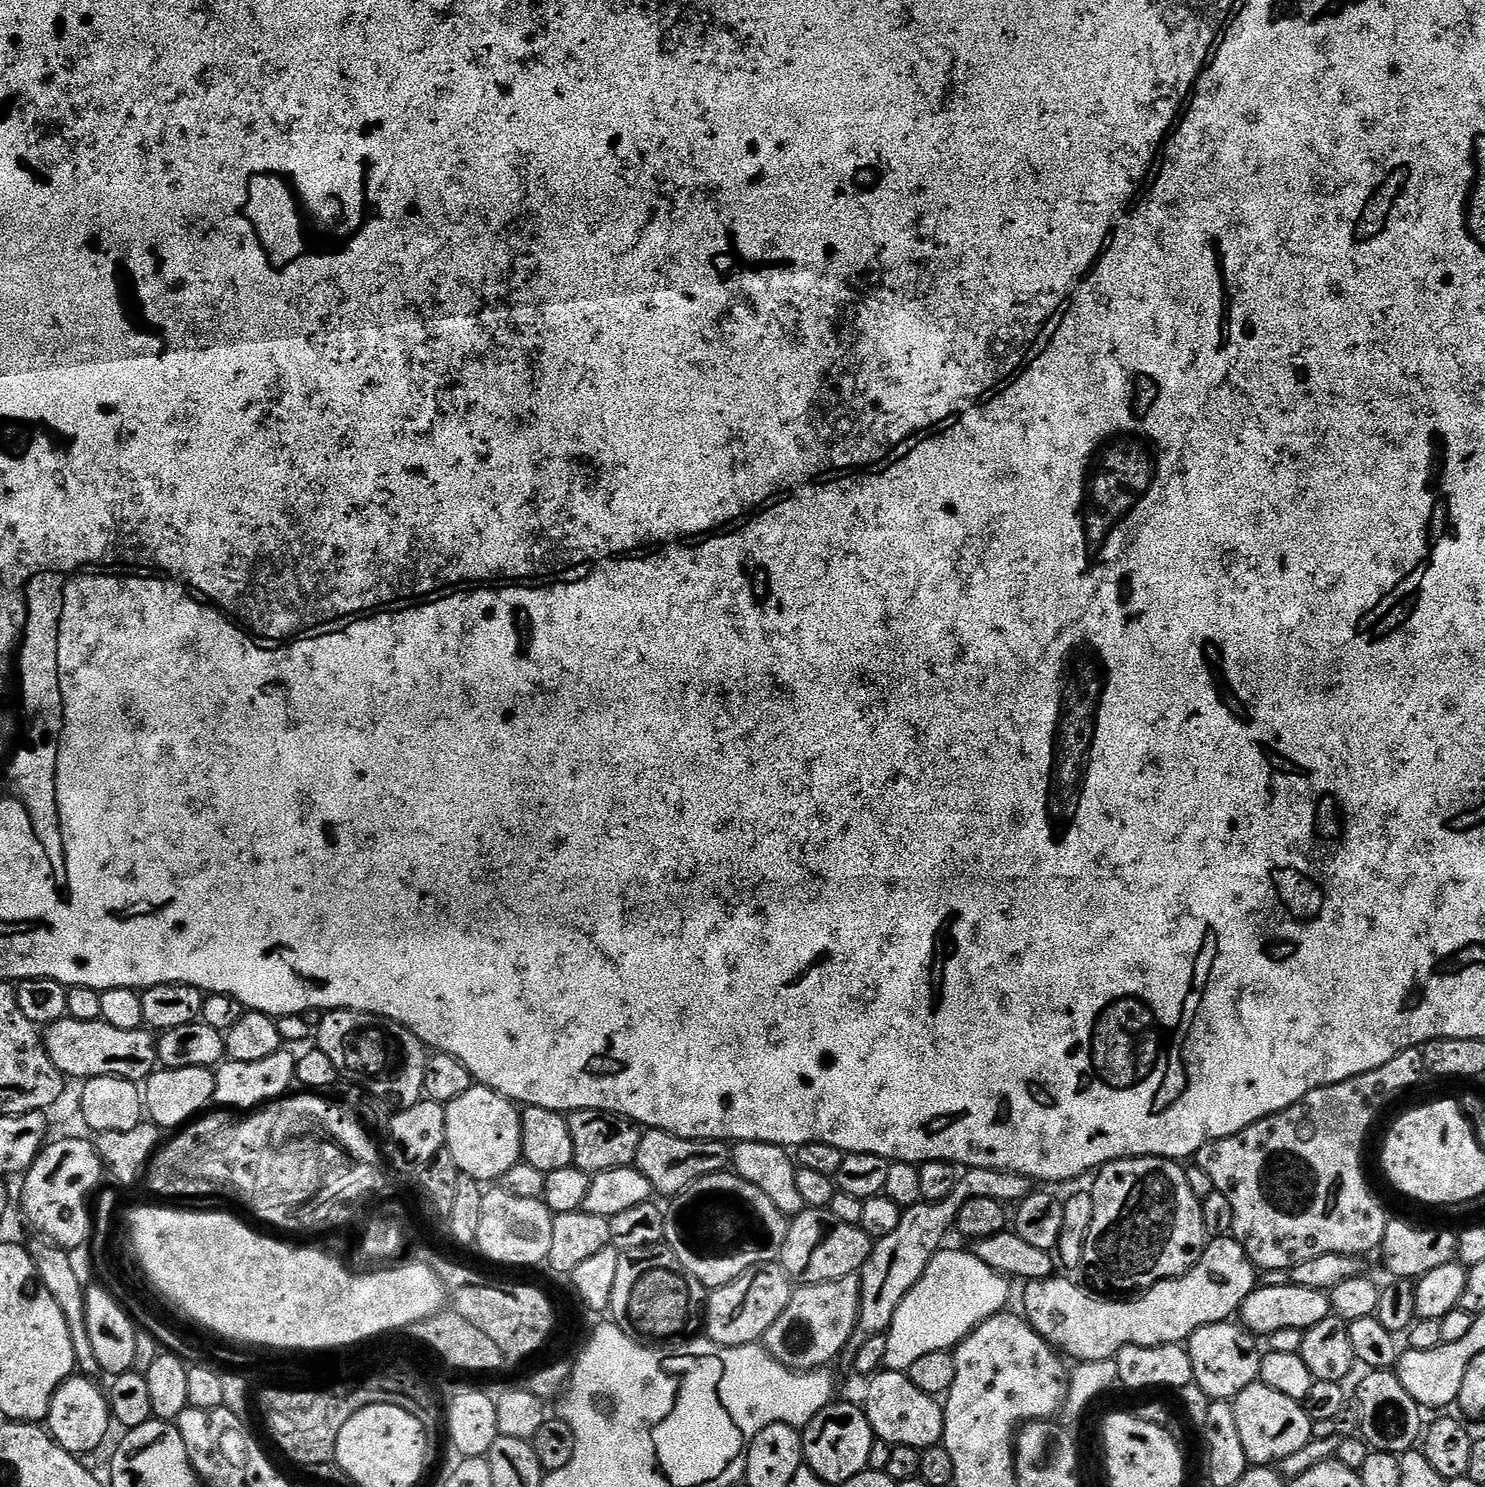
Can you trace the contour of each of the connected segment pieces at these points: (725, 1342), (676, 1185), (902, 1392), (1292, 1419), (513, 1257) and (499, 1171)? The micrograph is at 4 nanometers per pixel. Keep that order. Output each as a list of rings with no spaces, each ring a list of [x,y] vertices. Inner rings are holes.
[[[779,1263],[746,1270],[734,1282],[715,1289],[707,1297],[702,1321],[707,1339],[723,1348],[737,1348],[763,1341],[766,1330],[778,1322],[778,1314],[786,1310],[794,1291],[794,1282]]]
[[[649,1128],[644,1132],[642,1142],[638,1142],[635,1168],[650,1182],[653,1193],[660,1192],[665,1198],[685,1192],[694,1182],[710,1174],[725,1171],[730,1164],[730,1148],[723,1140],[691,1140],[678,1138],[669,1132]]]
[[[881,1370],[867,1384],[868,1393],[862,1400],[862,1407],[875,1439],[884,1440],[893,1446],[910,1446],[921,1450],[937,1447],[943,1441],[944,1409],[941,1401],[918,1390],[907,1374]]]
[[[1262,1383],[1246,1386],[1231,1401],[1234,1410],[1234,1423],[1238,1425],[1238,1434],[1242,1438],[1242,1450],[1252,1466],[1276,1466],[1281,1460],[1290,1458],[1297,1450],[1302,1450],[1306,1442],[1312,1439],[1312,1421],[1301,1401],[1286,1398],[1279,1390],[1270,1390]]]
[[[499,1186],[485,1191],[482,1198],[482,1214],[478,1225],[478,1238],[475,1247],[488,1260],[496,1264],[541,1264],[550,1254],[550,1226],[553,1212],[544,1205],[543,1200],[517,1198],[506,1194]]]
[[[473,1086],[446,1105],[445,1149],[454,1158],[458,1170],[465,1176],[481,1182],[499,1181],[510,1166],[521,1163],[522,1122],[521,1109],[513,1101],[498,1094],[493,1088]]]

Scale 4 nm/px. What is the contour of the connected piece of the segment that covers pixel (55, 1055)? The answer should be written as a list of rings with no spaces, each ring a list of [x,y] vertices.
[[[65,1018],[47,1025],[42,1035],[44,1048],[50,1054],[54,1066],[66,1078],[90,1082],[94,1078],[109,1076],[119,1080],[144,1082],[158,1068],[157,1037],[147,1027],[117,1030],[102,1019],[78,1022]]]

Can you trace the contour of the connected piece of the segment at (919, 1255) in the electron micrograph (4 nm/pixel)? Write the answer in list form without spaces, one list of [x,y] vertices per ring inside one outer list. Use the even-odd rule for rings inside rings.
[[[969,1168],[957,1179],[954,1190],[946,1198],[933,1204],[921,1202],[912,1208],[901,1211],[898,1226],[886,1238],[875,1241],[870,1258],[860,1269],[860,1313],[856,1332],[852,1336],[851,1347],[860,1348],[866,1338],[883,1336],[892,1325],[894,1310],[902,1306],[902,1298],[926,1274],[926,1266],[945,1247],[944,1239],[948,1231],[953,1231],[958,1210],[974,1198],[990,1198],[1005,1206],[1015,1205],[1025,1200],[1034,1191],[1033,1181],[1017,1172],[1003,1172],[993,1168]]]

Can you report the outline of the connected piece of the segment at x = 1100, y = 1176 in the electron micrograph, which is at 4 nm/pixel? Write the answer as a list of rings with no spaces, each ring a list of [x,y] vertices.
[[[1134,1156],[1130,1160],[1115,1160],[1106,1164],[1095,1173],[1096,1181],[1090,1185],[1092,1201],[1094,1202],[1094,1222],[1090,1222],[1090,1230],[1086,1234],[1086,1250],[1084,1251],[1083,1267],[1088,1268],[1088,1276],[1092,1279],[1091,1287],[1101,1293],[1136,1294],[1141,1290],[1153,1288],[1158,1282],[1172,1280],[1175,1276],[1186,1274],[1202,1258],[1206,1247],[1206,1233],[1202,1222],[1200,1199],[1190,1190],[1190,1182],[1186,1182],[1186,1168],[1183,1163],[1166,1160],[1163,1156]]]

